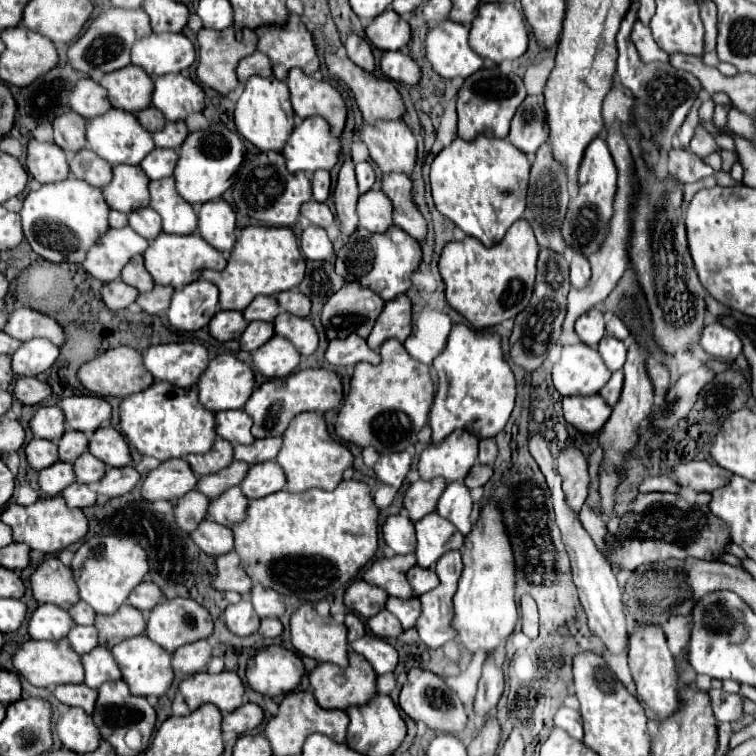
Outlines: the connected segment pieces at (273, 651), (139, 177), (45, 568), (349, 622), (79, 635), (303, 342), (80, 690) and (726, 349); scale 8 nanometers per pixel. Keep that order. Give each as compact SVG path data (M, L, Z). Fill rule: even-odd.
M265 647L247 663L249 685L267 697L279 697L295 691L305 675L301 657L285 647Z
M121 164L113 167L113 181L103 189L105 201L111 209L131 213L149 205L149 179L140 166Z
M57 557L43 561L31 575L31 591L37 603L53 603L69 609L79 601L71 567L65 567Z
M347 613L347 615L345 615L345 625L347 625L347 629L349 629L349 643L353 643L355 639L361 639L361 637L367 633L365 621L359 619L355 613Z
M77 625L69 631L67 635L71 647L79 653L79 655L85 655L87 651L93 651L95 645L99 645L99 639L97 639L97 631L95 627L83 627L83 625Z
M283 311L277 315L273 325L275 325L275 333L281 337L287 337L291 343L295 343L295 347L299 349L301 355L311 355L317 349L319 335L309 319L287 315L287 311Z
M85 683L81 685L59 685L53 689L55 697L71 707L81 707L85 713L93 713L95 709L95 699L97 699L97 691L87 687Z
M709 323L703 329L701 345L707 353L723 359L735 359L743 349L743 343L735 335L735 331L731 331L729 327L723 327L721 323Z

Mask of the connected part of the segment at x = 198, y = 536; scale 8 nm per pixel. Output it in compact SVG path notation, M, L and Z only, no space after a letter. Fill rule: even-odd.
M205 519L193 533L191 533L193 541L199 545L201 551L205 551L207 555L223 555L227 551L231 551L233 545L233 535L231 529L225 525L219 525L211 519Z

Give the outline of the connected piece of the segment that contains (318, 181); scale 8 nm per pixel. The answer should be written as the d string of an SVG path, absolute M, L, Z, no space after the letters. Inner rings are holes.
M315 171L311 185L313 185L313 199L315 201L327 201L329 191L331 191L329 171Z

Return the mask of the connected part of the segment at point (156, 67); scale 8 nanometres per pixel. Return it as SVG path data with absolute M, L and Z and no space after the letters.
M153 33L133 45L131 61L151 77L181 73L195 61L195 47L183 33Z

